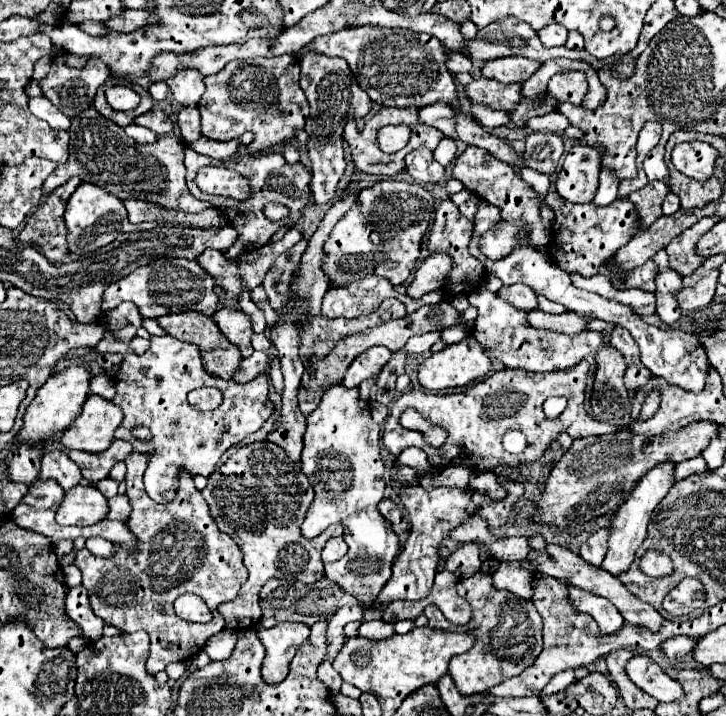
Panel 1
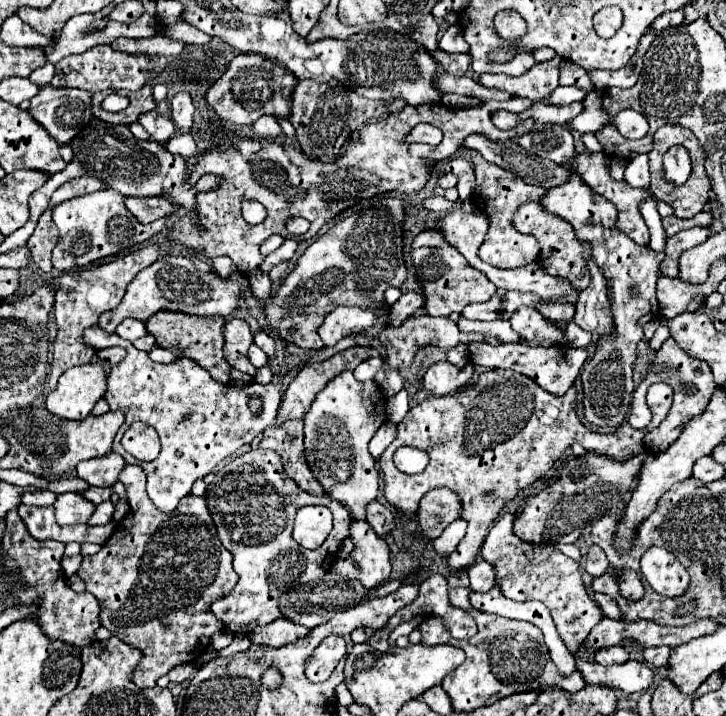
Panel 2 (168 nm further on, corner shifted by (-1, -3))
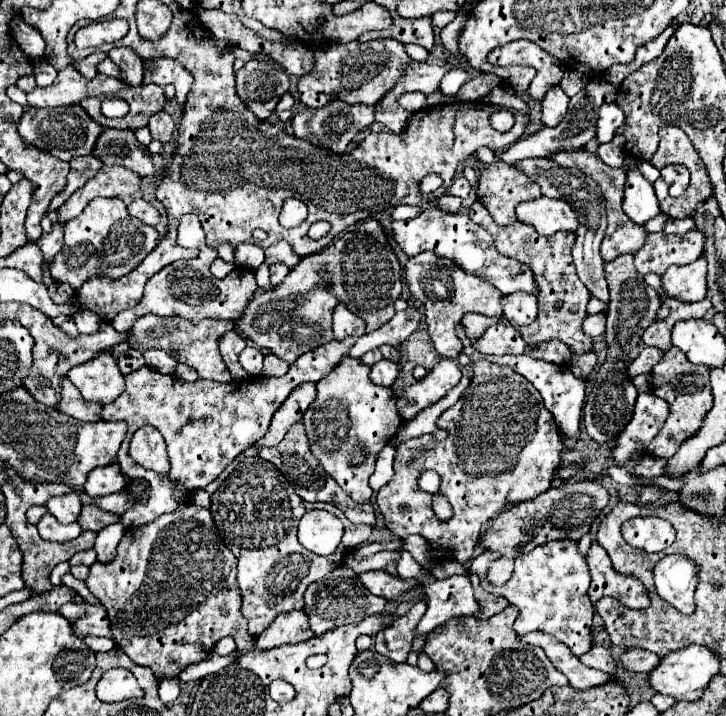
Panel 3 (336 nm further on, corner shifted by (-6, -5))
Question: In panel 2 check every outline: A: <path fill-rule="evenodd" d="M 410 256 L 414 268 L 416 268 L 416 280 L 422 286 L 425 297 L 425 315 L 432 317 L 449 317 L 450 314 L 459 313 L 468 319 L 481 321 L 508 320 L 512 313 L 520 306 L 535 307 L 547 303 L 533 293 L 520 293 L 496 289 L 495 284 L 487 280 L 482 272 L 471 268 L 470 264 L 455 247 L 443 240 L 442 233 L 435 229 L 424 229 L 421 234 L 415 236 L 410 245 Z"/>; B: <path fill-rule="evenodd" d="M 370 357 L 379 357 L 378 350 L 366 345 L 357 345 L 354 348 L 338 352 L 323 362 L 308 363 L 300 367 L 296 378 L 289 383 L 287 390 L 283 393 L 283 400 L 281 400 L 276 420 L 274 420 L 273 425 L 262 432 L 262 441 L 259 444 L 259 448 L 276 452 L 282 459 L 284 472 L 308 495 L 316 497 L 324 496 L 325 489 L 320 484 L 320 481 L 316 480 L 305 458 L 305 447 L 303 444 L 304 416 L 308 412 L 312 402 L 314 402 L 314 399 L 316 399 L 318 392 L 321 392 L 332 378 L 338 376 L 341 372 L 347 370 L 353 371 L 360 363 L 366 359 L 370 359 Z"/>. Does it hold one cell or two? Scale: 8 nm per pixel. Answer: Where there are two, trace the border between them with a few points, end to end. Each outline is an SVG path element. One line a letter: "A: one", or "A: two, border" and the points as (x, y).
A: two, border (497, 289), (489, 300), (471, 302), (459, 313)
B: two, border (302, 419), (291, 418), (280, 426), (272, 425)

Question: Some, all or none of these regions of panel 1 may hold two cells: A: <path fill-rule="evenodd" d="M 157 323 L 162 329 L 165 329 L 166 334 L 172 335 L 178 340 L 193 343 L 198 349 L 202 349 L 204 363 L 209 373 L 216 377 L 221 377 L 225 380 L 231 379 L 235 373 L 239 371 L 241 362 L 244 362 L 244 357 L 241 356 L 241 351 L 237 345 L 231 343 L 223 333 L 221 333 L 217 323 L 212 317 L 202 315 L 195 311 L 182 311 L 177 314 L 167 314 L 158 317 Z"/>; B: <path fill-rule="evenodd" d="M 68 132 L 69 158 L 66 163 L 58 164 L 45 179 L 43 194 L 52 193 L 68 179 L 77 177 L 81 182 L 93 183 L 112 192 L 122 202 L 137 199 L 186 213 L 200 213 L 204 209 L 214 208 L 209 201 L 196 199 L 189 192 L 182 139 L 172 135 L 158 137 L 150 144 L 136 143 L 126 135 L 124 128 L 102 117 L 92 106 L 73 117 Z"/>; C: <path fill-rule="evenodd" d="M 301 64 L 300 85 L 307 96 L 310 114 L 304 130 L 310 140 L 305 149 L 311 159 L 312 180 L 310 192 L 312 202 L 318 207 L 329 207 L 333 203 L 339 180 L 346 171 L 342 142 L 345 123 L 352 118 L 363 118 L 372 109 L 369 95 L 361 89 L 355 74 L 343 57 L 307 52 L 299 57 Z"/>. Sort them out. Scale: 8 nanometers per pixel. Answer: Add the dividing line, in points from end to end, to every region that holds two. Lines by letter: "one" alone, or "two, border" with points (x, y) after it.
A: one
B: one
C: one

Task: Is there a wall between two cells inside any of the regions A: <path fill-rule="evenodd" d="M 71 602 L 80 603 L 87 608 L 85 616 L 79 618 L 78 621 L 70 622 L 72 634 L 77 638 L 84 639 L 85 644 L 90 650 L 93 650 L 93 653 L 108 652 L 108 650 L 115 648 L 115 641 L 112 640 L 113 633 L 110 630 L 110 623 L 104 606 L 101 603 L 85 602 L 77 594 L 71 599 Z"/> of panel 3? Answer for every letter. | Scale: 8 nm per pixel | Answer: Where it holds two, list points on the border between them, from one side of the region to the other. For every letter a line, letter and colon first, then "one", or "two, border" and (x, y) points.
A: two, border (83, 638), (87, 635), (111, 638)

